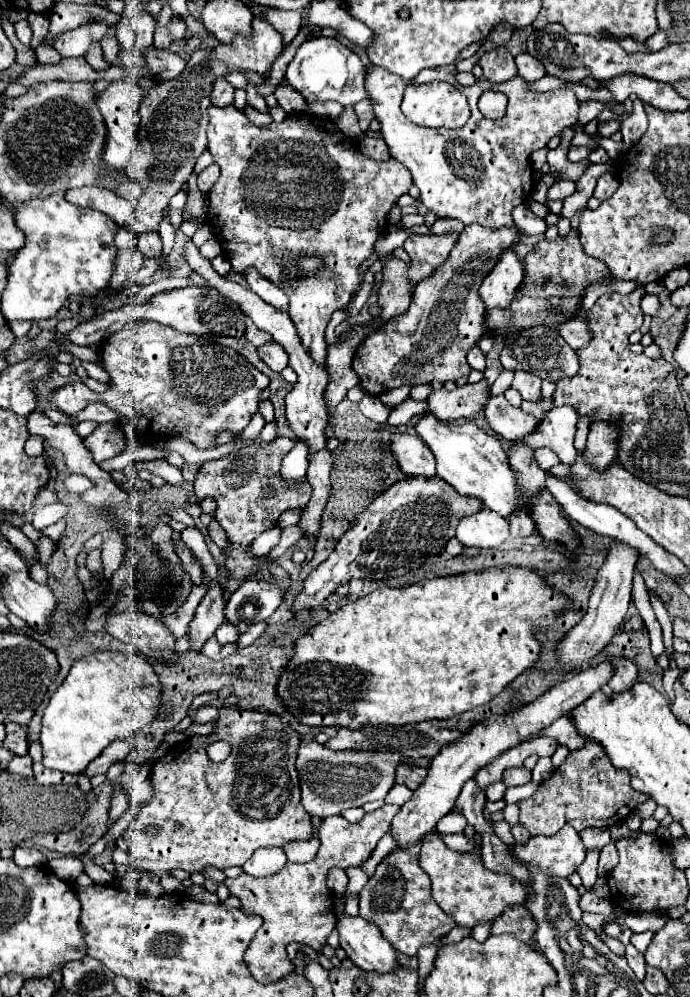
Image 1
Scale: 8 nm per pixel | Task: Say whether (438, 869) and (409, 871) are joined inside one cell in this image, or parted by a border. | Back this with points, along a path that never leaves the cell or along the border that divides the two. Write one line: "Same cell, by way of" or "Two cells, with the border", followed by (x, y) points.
Two cells, with the border (422, 841), (419, 861), (421, 869), (428, 873), (433, 899), (447, 915), (453, 917), (457, 926)

